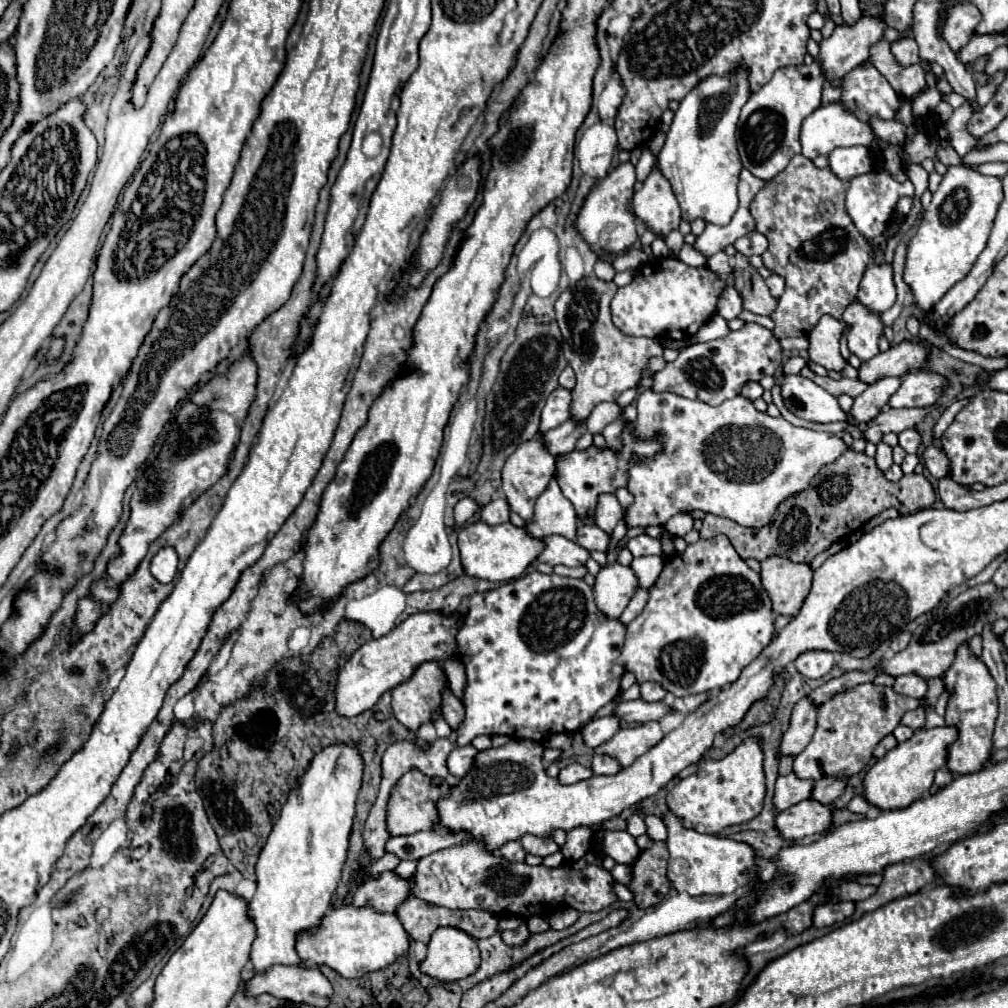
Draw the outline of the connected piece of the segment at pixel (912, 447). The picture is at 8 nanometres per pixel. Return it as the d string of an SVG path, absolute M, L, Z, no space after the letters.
M907 429L899 433L899 445L907 451L907 453L917 453L921 443L921 435L915 429Z

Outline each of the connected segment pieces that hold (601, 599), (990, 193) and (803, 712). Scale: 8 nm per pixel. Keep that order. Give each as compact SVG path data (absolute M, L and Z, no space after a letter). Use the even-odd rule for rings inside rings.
M619 563L601 567L595 581L595 605L607 619L619 619L633 591L637 591L637 575L631 567Z
M947 167L947 173L933 193L931 205L923 211L921 225L909 241L903 279L911 289L915 305L927 313L963 279L989 239L997 207L1001 205L1001 179L985 177L967 167Z
M801 699L791 713L789 729L783 733L781 745L779 745L779 757L787 755L799 755L813 737L813 731L817 727L817 707L809 703L809 699Z

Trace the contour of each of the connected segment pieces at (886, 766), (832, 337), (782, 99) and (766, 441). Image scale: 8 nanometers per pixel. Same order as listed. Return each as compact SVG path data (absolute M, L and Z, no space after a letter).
M933 727L919 729L915 735L895 749L891 749L883 759L879 759L865 775L865 799L879 809L905 809L913 801L925 797L933 785L935 771L939 771L947 761L947 745L957 739L955 727Z
M829 315L821 317L817 327L807 335L809 339L809 359L823 365L825 369L841 371L847 361L839 353L839 339L843 333L843 323Z
M817 61L811 65L781 67L773 73L773 79L767 85L747 99L737 121L737 149L743 169L769 181L781 173L797 153L801 153L801 123L819 107L823 83Z
M651 389L637 397L637 419L631 421L631 435L639 441L657 439L661 451L655 457L633 455L629 459L627 489L633 495L633 503L625 509L623 519L627 527L663 525L669 517L693 509L727 517L743 527L763 527L771 521L783 499L803 491L821 467L833 463L847 449L847 443L833 433L795 427L783 417L769 417L757 411L743 395L719 407L711 407L701 401L691 401L673 393L655 393Z

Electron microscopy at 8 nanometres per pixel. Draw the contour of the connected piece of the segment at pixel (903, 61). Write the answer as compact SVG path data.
M903 39L903 41L891 43L891 53L899 65L913 65L921 61L915 39Z

